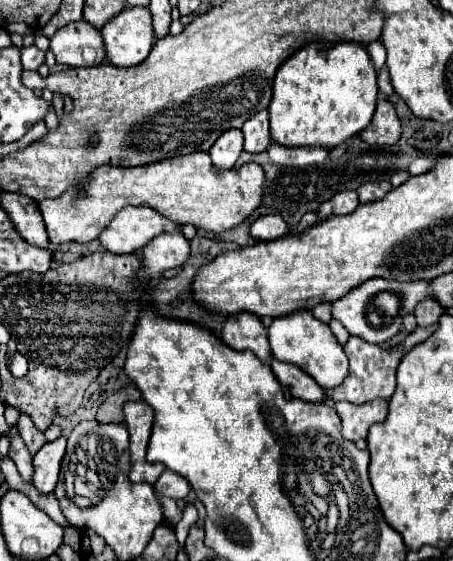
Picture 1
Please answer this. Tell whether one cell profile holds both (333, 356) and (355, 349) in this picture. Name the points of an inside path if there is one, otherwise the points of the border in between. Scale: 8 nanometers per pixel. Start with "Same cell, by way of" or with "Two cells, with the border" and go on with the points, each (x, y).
Two cells, with the border (328, 393), (332, 391), (332, 389), (335, 389), (335, 386), (341, 385), (344, 382), (344, 379), (347, 377), (349, 371), (349, 359), (343, 347)

